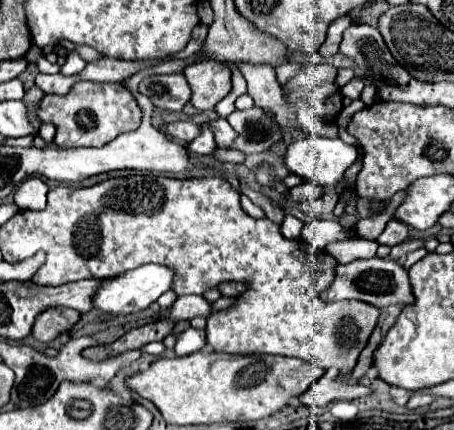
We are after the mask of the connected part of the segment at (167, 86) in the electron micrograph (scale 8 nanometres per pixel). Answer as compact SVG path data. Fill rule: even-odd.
M182 72L168 76L148 76L140 82L140 94L148 96L154 106L180 112L190 102L190 84Z

